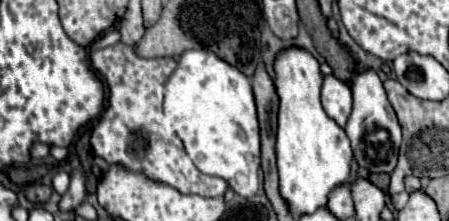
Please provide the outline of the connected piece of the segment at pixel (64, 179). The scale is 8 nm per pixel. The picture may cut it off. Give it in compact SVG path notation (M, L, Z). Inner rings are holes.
M60 171L60 173L56 173L54 175L54 179L52 179L52 185L54 185L54 191L58 191L60 195L68 189L70 184L70 177L68 173L64 173L64 171Z

